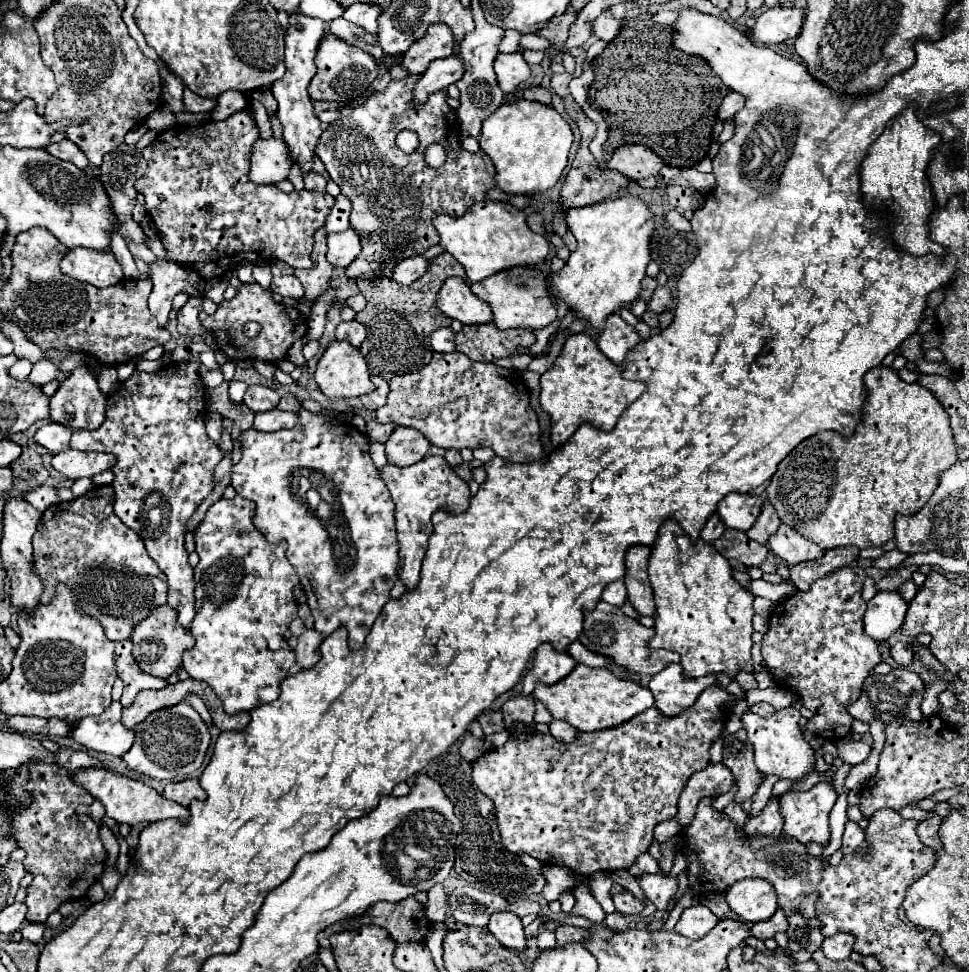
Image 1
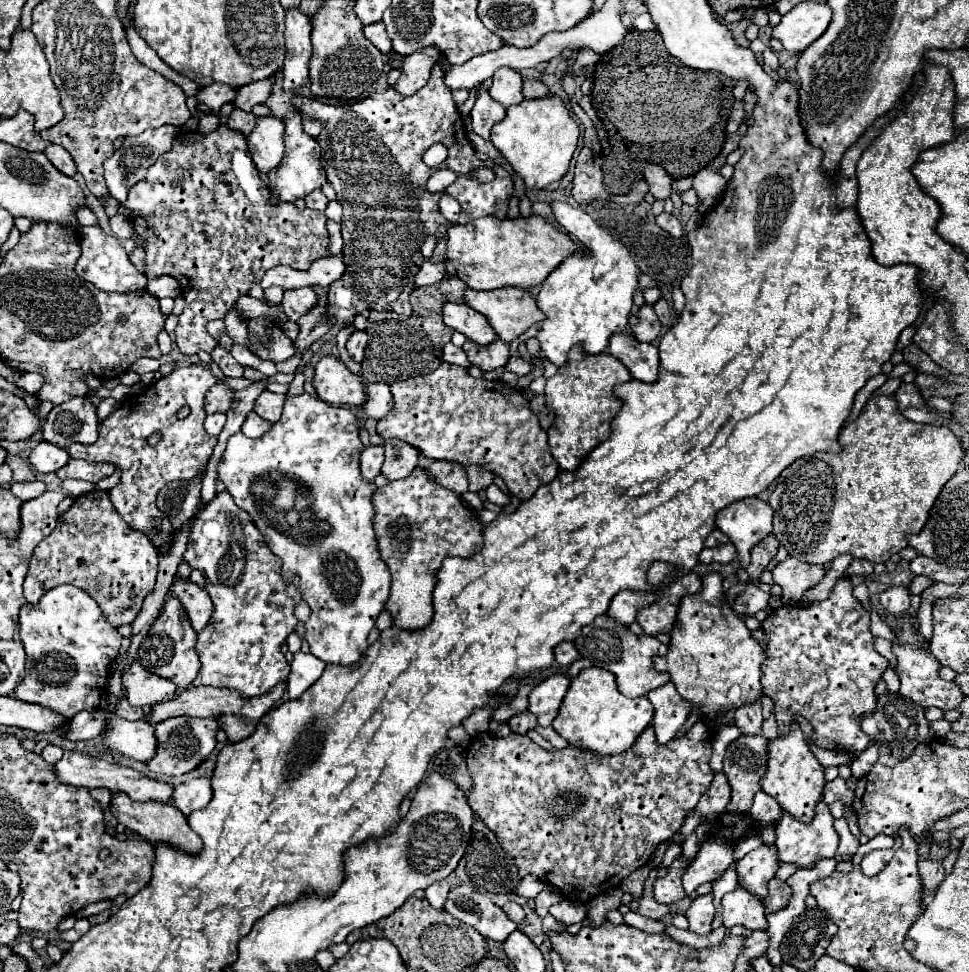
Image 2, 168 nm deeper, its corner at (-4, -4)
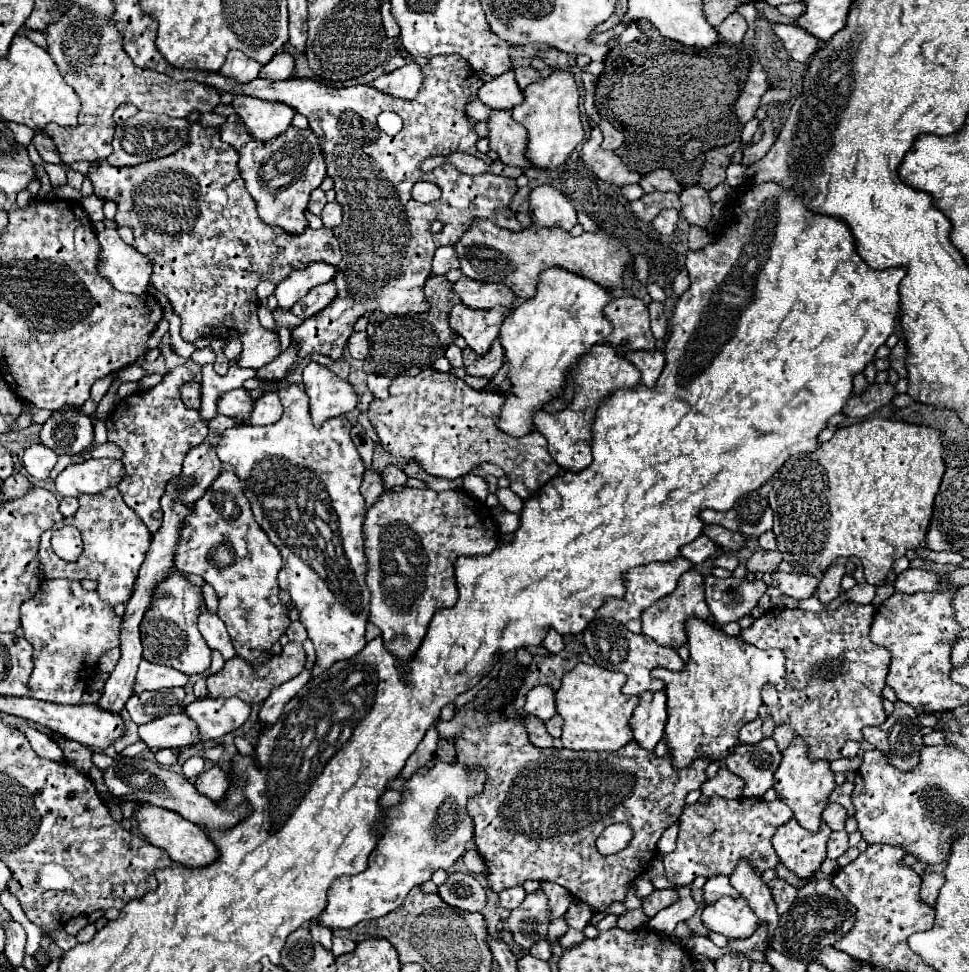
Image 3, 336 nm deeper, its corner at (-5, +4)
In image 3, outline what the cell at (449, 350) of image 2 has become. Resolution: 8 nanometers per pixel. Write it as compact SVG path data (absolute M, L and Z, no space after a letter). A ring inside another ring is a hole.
M451 344L449 348L447 348L447 352L445 352L445 358L449 360L449 364L453 366L453 368L461 368L463 366L463 358L461 358L461 350L455 346L455 344Z

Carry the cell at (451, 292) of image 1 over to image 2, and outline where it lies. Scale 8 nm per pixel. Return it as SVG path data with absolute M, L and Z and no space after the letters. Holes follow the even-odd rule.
M444 304L444 324L462 332L466 338L480 346L487 346L497 338L487 318L472 310L468 304Z

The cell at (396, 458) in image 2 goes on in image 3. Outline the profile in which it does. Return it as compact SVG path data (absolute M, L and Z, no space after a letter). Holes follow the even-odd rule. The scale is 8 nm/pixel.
M387 466L383 470L383 482L385 482L385 490L391 492L395 486L403 486L407 482L407 476L403 474L401 468L397 466Z

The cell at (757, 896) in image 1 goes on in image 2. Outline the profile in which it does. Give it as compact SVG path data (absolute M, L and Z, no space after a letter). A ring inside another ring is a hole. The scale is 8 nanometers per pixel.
M736 888L722 898L722 922L726 928L732 926L746 926L750 930L764 930L766 920L766 910L752 892L744 892L744 888Z

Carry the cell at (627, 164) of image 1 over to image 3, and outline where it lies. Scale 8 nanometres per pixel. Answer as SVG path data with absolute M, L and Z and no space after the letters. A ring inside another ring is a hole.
M655 170L641 178L639 186L645 194L651 192L681 192L681 184L675 180L675 176L669 170Z

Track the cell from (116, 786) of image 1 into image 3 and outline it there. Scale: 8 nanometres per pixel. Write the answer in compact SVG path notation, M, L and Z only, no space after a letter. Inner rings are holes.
M139 804L139 808L135 810L133 816L137 818L139 830L149 840L149 844L159 846L161 850L165 850L171 856L171 860L175 860L177 864L183 864L183 866L189 866L189 868L203 868L203 866L209 866L217 860L217 848L207 838L203 828L193 824L193 822L183 820L179 814L157 808L157 806Z

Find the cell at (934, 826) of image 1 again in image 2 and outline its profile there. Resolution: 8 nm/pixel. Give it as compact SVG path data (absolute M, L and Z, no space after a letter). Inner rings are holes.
M924 858L918 862L918 870L920 870L920 876L922 876L922 884L934 892L938 888L938 884L944 880L944 866L942 866L944 858Z

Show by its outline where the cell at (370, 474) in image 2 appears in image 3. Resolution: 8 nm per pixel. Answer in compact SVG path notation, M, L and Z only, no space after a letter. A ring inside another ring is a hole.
M367 470L363 476L363 484L361 484L361 494L365 498L365 506L371 508L373 502L377 502L377 498L383 492L383 484L381 484L381 476L375 474L373 470Z

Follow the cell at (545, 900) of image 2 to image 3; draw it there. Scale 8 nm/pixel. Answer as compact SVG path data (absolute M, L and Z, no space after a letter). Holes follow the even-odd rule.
M543 890L531 892L525 900L511 910L507 916L507 926L513 934L513 942L525 950L529 950L537 940L547 936L549 928L549 904Z

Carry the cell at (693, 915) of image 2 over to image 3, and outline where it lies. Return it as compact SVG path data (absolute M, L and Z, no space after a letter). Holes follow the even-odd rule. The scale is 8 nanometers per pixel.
M711 876L703 886L703 904L713 904L721 896L729 896L729 894L735 894L735 898L739 894L733 892L733 886L729 884L729 876Z

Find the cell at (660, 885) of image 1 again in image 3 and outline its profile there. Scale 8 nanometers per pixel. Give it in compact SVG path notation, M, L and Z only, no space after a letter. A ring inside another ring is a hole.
M709 798L707 804L695 802L691 806L683 808L681 820L679 820L679 838L677 838L677 848L671 854L663 856L665 876L675 882L676 885L689 886L697 876L711 878L715 874L731 874L733 868L739 864L739 860L749 860L749 864L755 868L757 874L775 868L779 864L779 858L771 846L771 838L775 830L789 822L793 818L791 808L781 802L767 802L763 798L737 798L737 800L727 800L727 798Z

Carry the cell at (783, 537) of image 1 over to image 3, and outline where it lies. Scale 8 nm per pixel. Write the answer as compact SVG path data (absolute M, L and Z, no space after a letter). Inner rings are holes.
M775 572L773 580L777 582L777 588L793 600L803 600L813 596L819 586L819 580L813 576L801 576L801 574L789 574L789 572Z

